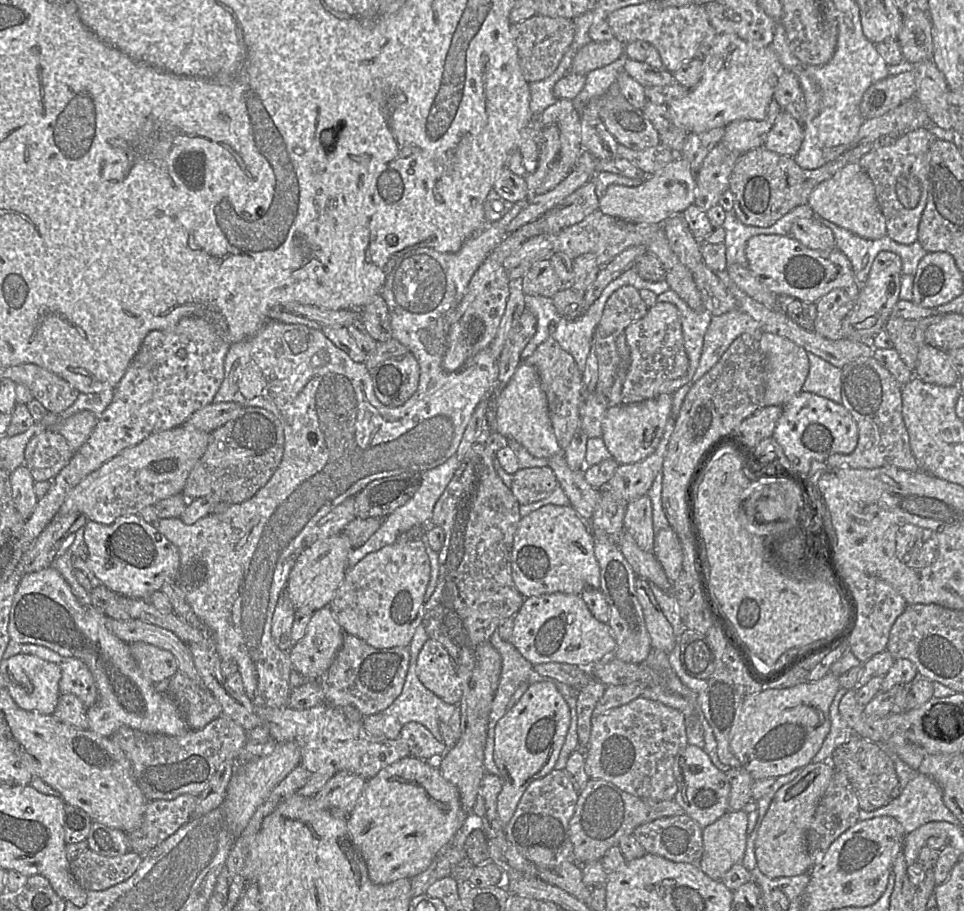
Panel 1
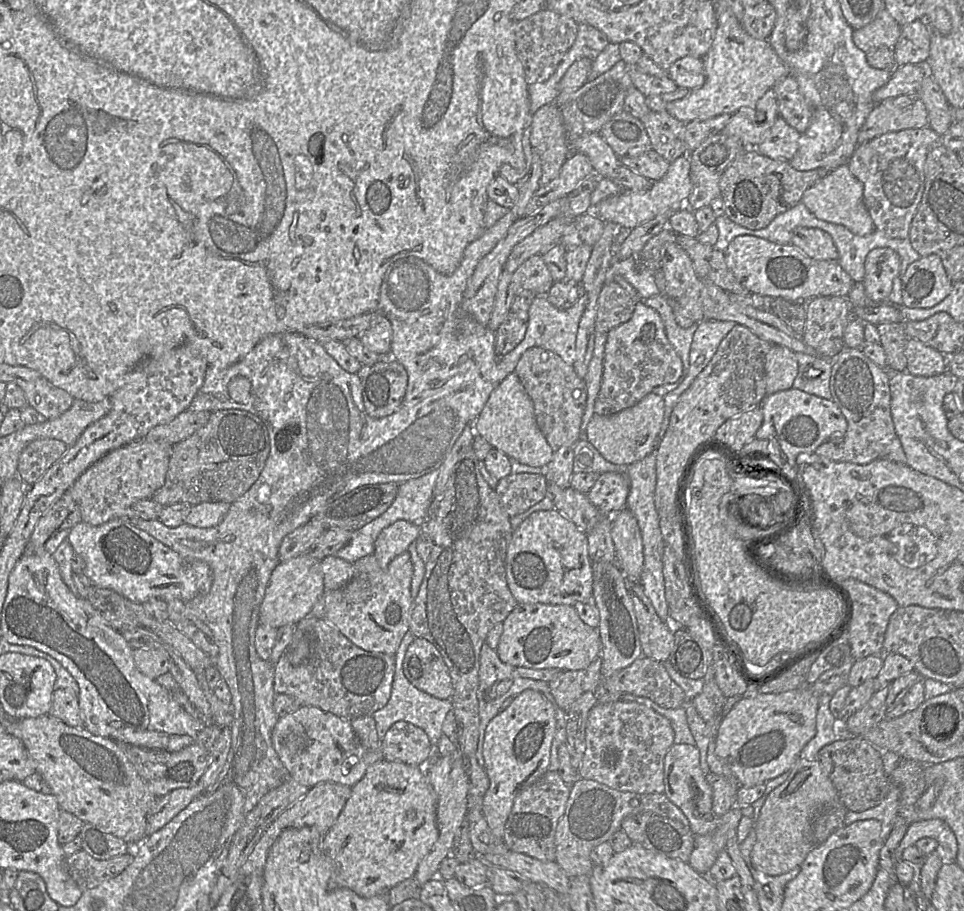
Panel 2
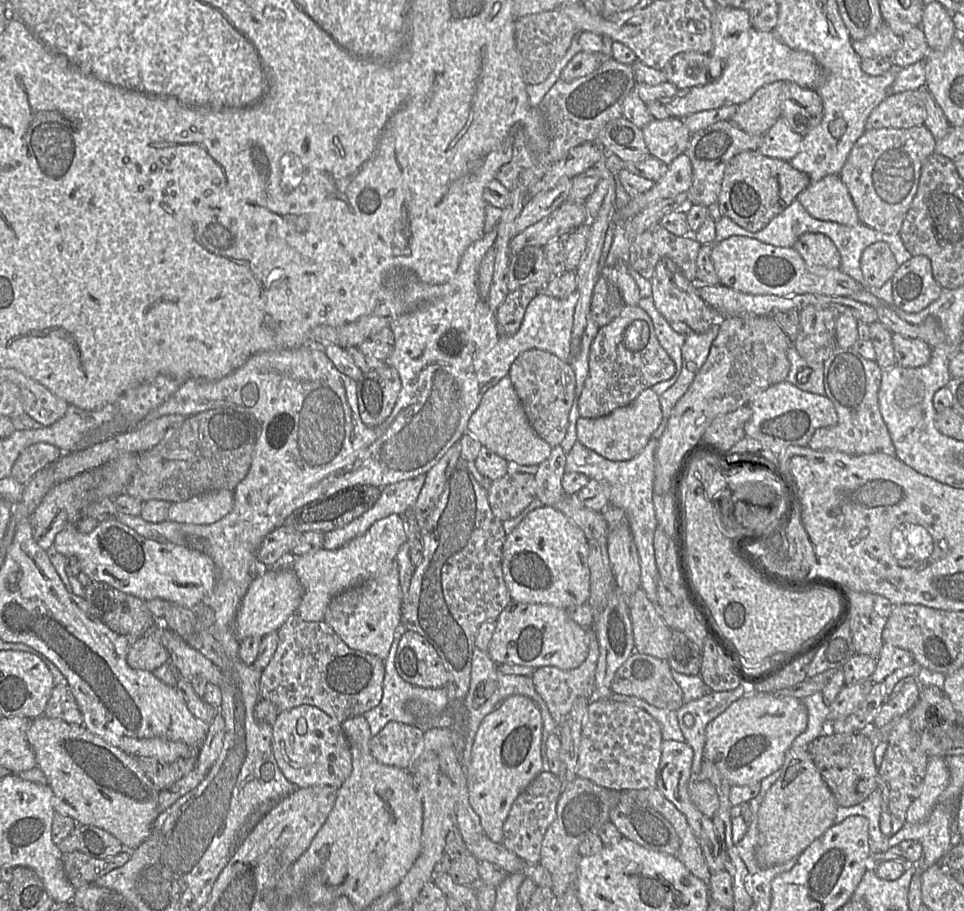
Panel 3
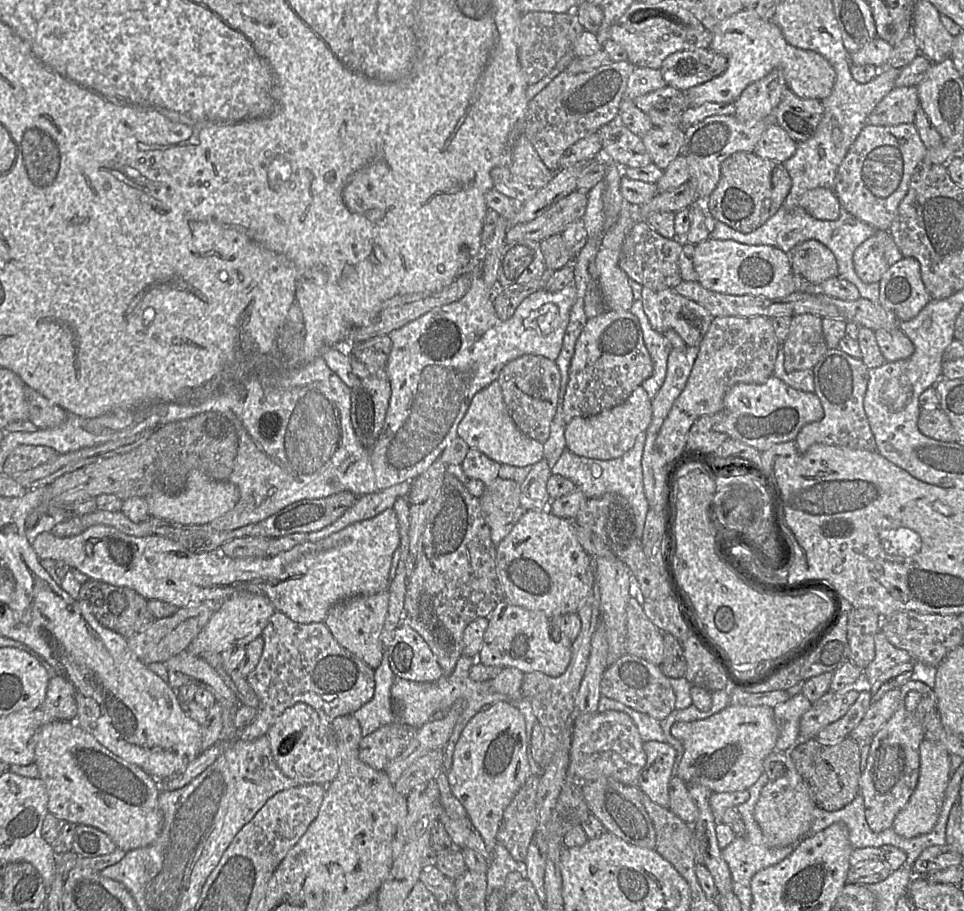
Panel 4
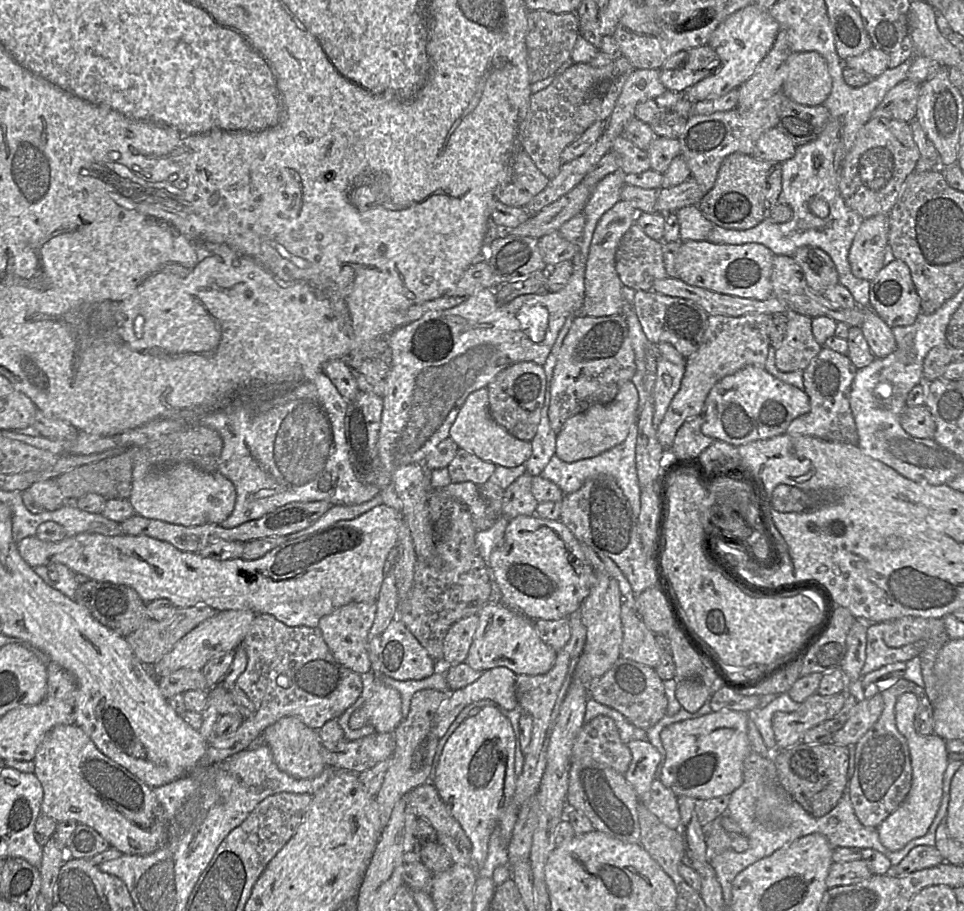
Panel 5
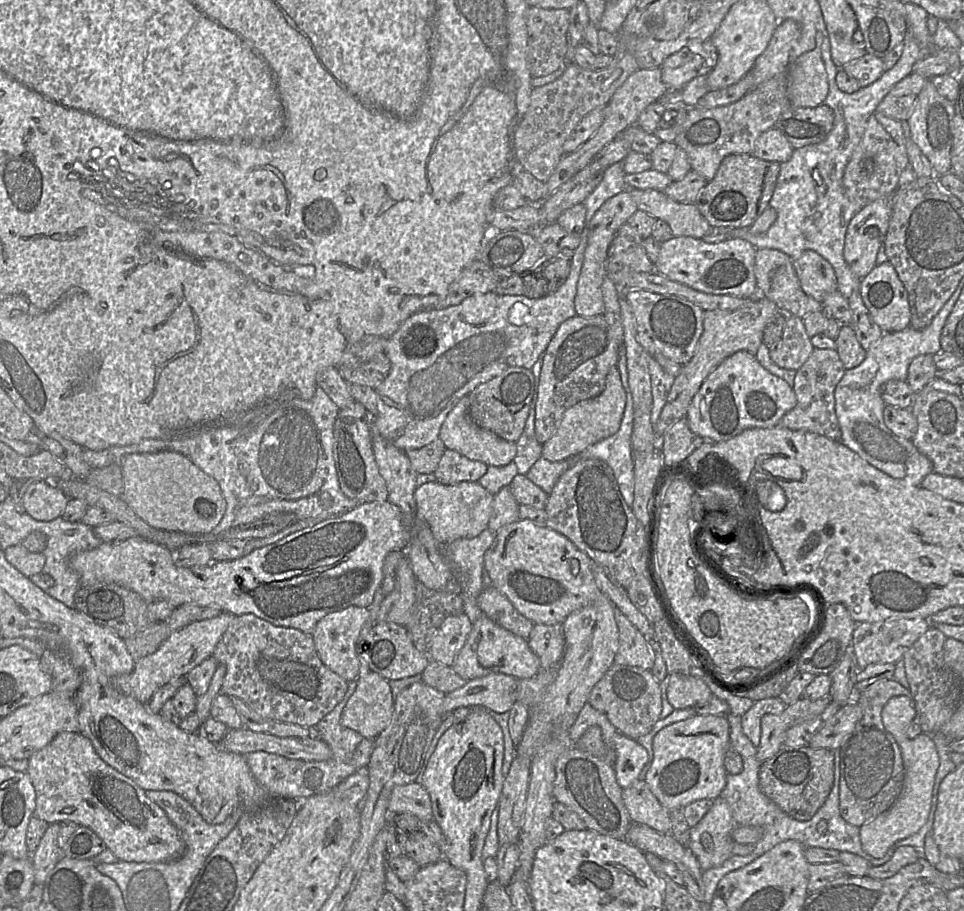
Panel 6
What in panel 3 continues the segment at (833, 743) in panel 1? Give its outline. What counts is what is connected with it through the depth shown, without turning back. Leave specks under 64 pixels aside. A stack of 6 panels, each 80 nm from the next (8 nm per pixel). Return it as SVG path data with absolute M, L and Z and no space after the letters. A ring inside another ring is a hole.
M821 692L807 696L803 703L808 711L807 729L793 741L789 751L807 751L812 741L828 732L829 708Z

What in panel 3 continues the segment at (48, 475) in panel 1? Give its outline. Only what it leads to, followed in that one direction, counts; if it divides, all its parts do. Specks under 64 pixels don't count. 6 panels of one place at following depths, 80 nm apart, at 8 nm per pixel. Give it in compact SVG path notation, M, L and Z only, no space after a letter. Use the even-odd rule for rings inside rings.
M38 442L25 448L13 464L11 475L27 484L40 470L58 460L63 452L56 446Z

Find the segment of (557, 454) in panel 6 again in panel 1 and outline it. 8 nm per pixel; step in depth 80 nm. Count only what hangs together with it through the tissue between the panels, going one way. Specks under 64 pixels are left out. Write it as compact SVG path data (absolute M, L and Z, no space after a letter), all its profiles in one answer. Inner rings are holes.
M659 394L649 399L627 405L608 407L602 420L602 435L611 457L619 465L638 463L650 456L663 435L670 417L672 397Z

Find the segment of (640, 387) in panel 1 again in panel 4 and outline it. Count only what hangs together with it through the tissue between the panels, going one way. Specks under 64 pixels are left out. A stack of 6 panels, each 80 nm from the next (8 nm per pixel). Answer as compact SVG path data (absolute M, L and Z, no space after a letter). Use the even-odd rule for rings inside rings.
M606 310L588 318L571 359L568 382L561 401L565 423L575 417L593 416L623 403L653 374L638 318L628 311Z

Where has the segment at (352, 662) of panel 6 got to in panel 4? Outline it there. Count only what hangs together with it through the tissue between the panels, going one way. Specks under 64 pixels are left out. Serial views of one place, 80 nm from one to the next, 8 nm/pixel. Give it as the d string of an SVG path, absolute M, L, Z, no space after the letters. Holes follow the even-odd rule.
M388 590L374 595L357 595L334 605L323 622L342 647L375 669L383 660L385 648L382 642L382 632L387 617L388 606Z

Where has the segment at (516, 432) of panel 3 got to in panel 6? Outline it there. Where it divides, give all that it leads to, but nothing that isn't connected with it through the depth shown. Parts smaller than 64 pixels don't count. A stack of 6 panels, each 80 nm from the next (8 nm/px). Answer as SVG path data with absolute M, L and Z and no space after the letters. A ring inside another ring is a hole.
M463 397L451 410L444 420L439 439L444 443L446 449L456 451L470 460L487 464L487 466L505 466L513 462L517 446L514 442L506 441L495 433L479 427L469 415L469 398Z

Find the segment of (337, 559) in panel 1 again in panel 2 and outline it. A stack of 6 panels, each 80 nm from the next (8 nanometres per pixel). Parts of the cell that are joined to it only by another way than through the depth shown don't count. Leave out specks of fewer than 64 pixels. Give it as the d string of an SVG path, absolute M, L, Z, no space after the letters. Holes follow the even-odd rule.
M305 553L280 562L273 570L260 606L259 624L281 628L307 617L323 596L324 579L321 560Z

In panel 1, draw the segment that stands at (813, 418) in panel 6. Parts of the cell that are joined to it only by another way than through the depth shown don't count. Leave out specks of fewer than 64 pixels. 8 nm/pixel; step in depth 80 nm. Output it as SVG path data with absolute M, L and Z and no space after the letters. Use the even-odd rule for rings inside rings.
M873 357L851 361L841 368L841 372L841 404L854 418L859 437L853 452L830 455L827 466L867 469L894 466L908 471L919 470L903 420L902 385Z

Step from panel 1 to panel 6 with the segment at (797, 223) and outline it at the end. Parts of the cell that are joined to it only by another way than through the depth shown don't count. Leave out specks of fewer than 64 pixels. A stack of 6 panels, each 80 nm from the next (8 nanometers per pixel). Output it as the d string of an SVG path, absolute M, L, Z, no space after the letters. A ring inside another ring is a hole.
M805 250L793 258L793 266L802 290L816 301L823 302L829 293L837 290L837 280L832 265L814 250Z

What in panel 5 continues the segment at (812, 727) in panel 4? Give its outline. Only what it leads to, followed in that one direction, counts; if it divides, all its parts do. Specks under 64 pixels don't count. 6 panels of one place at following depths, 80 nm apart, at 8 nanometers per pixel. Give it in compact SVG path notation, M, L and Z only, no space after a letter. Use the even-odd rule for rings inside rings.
M841 692L831 696L814 694L790 713L777 713L772 717L776 740L775 750L795 746L809 729L834 718L844 707L848 694Z

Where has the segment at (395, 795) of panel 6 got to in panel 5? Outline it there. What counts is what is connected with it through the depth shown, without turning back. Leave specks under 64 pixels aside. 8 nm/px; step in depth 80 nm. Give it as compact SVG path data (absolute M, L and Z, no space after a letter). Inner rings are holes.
M422 784L402 799L405 800L408 812L418 819L428 821L438 833L454 838L463 848L470 849L471 842L459 822L453 817L450 808L440 798L435 786Z

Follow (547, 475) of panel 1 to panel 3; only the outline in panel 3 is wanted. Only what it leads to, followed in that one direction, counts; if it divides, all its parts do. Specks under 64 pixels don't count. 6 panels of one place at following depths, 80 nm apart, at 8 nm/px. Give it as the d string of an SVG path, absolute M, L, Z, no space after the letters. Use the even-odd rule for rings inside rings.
M506 473L492 481L488 500L496 518L507 521L516 517L536 498L535 476L528 473Z

